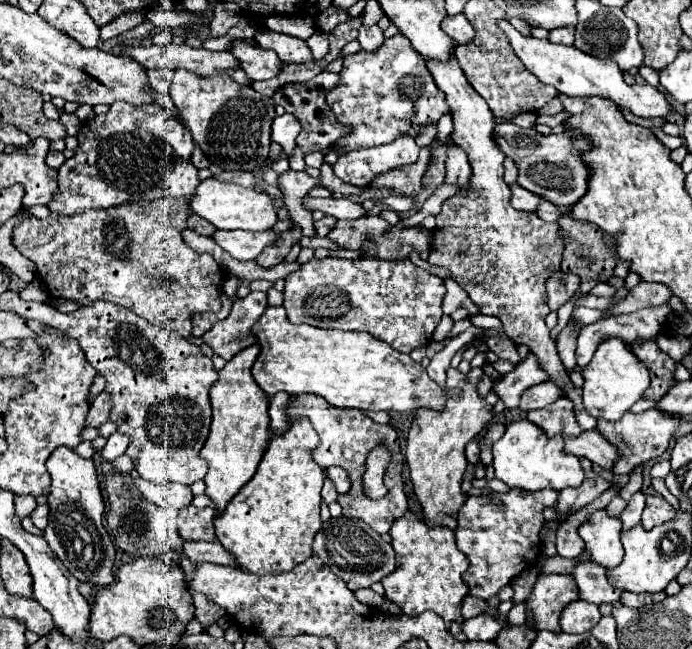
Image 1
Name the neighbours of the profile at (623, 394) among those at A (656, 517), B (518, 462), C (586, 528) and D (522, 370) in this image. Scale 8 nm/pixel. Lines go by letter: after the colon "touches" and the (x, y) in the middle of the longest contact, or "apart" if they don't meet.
A: apart
B: apart
C: apart
D: apart

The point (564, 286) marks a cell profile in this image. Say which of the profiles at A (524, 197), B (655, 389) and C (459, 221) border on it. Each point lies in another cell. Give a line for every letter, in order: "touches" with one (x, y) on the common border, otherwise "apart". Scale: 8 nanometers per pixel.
A: apart
B: apart
C: touches (546, 289)

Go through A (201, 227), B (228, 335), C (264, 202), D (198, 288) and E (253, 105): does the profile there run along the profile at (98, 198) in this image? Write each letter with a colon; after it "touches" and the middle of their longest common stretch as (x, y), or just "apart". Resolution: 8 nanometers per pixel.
A: apart
B: apart
C: touches (194, 190)
D: touches (120, 205)
E: touches (188, 131)

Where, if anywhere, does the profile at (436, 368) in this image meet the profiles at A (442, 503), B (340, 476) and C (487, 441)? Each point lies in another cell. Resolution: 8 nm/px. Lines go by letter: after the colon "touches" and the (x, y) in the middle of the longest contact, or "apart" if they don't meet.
A: touches (445, 377)
B: apart
C: apart

